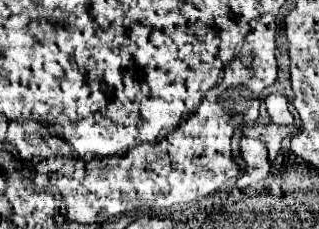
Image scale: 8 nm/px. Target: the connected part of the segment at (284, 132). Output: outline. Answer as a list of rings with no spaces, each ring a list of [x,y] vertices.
[[[270,123],[265,126],[263,134],[260,135],[259,139],[265,142],[268,150],[268,158],[271,162],[275,156],[278,156],[281,142],[283,139],[290,139],[295,132],[293,126],[278,125]]]

